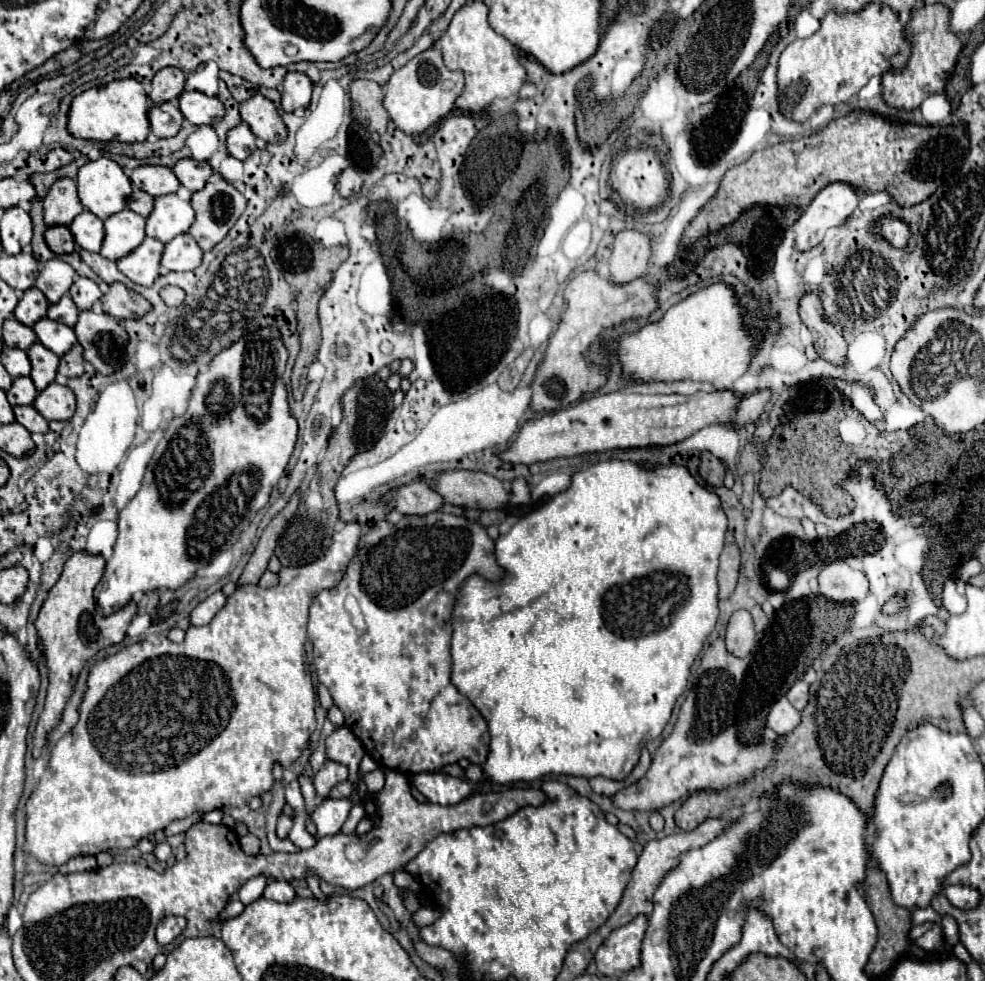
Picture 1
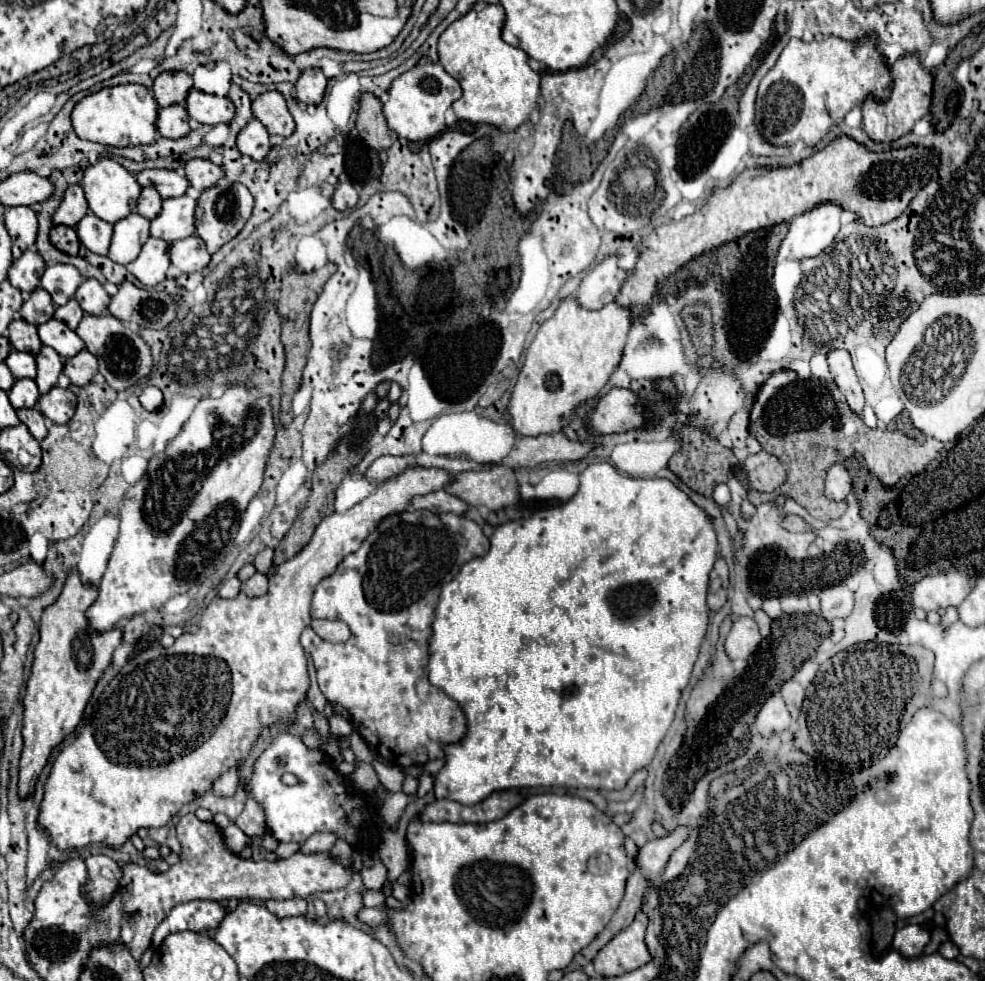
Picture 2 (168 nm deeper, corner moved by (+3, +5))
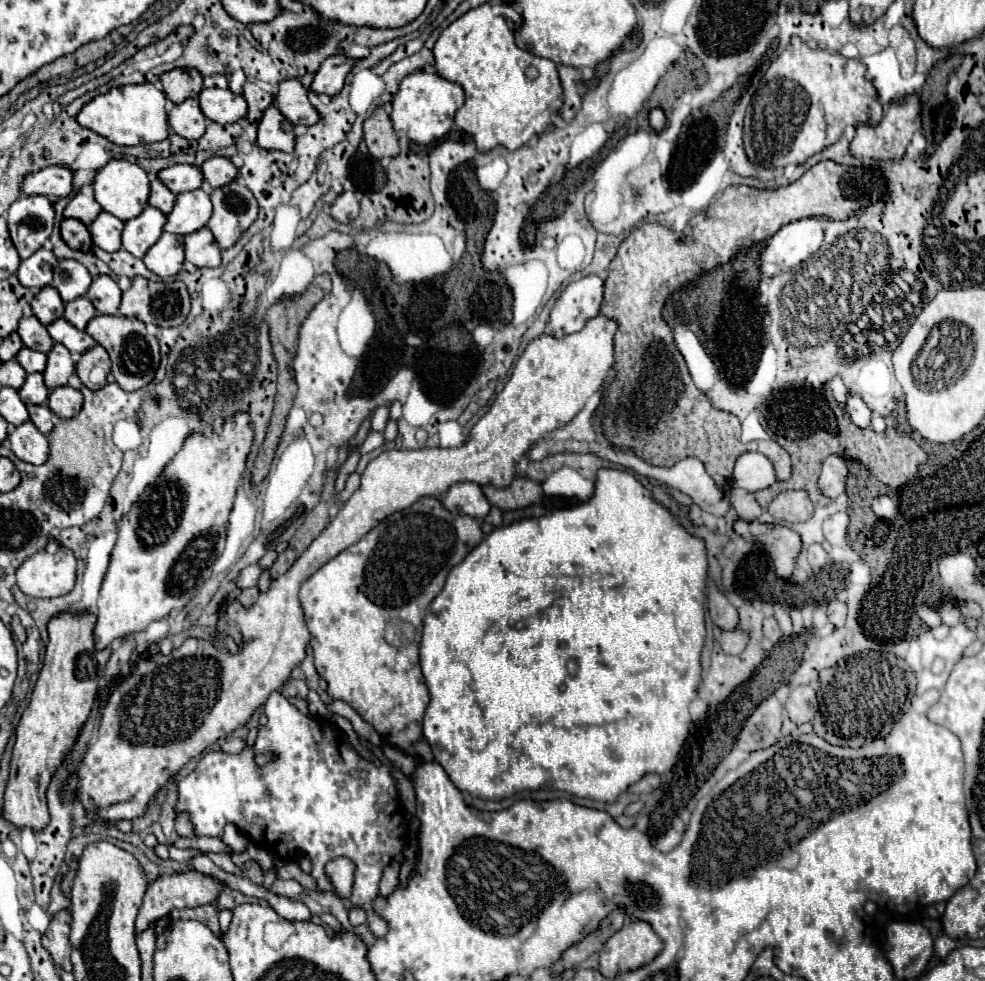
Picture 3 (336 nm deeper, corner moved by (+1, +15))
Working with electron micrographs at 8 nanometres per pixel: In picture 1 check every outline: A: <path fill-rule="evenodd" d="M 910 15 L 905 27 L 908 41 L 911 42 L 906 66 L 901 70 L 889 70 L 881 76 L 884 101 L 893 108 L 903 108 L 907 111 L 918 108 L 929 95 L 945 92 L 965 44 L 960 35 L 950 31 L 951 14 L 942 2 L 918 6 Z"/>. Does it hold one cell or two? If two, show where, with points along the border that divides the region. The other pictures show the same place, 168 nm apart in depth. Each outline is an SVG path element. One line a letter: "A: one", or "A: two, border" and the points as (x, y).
A: one

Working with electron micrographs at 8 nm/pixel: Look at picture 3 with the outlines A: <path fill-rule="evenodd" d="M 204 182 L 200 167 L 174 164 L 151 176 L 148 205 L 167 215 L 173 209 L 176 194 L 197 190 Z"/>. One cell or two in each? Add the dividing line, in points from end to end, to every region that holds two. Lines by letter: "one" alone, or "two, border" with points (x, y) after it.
A: two, border (153, 176), (158, 177), (175, 194)

